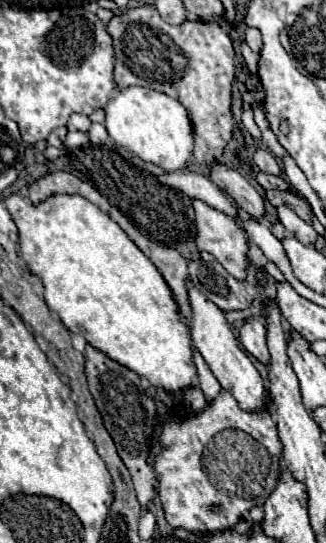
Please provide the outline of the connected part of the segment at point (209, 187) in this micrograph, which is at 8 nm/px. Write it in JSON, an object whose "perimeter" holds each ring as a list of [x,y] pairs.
{"perimeter":[[[173,171],[173,173],[167,173],[163,177],[159,177],[165,185],[173,187],[173,189],[179,189],[183,191],[185,195],[189,197],[195,197],[195,199],[201,199],[205,201],[207,205],[235,217],[237,215],[237,209],[233,205],[233,201],[229,201],[229,197],[217,187],[213,185],[205,175],[201,173],[191,173],[191,171]]]}

